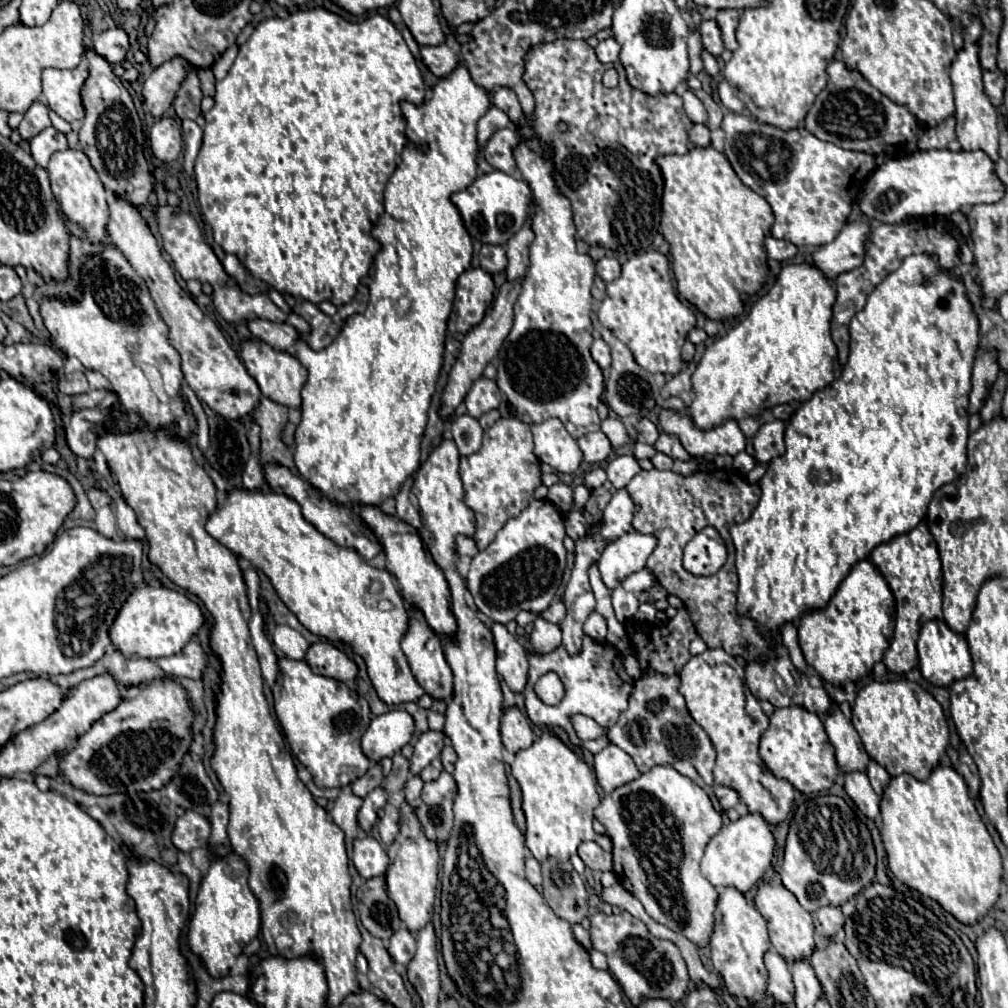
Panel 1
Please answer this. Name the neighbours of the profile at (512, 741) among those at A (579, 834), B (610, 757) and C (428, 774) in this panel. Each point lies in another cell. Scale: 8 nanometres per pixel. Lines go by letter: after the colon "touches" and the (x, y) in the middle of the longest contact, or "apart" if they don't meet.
A: touches (526, 748)
B: apart
C: apart

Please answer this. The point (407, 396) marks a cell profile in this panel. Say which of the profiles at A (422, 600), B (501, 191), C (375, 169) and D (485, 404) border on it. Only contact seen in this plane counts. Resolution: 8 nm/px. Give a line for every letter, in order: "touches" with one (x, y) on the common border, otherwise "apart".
A: touches (368, 505)
B: touches (458, 209)
C: touches (403, 148)
D: apart

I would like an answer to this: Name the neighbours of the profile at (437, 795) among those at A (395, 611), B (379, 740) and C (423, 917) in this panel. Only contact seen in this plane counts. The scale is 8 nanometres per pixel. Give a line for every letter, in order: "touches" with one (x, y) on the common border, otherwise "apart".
A: apart
B: apart
C: touches (422, 828)

